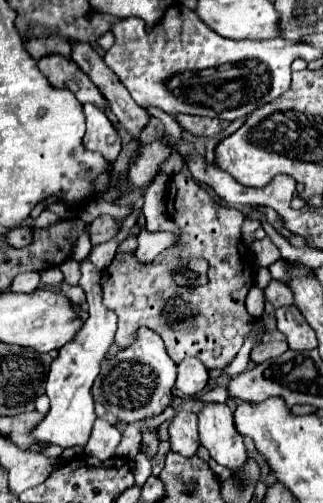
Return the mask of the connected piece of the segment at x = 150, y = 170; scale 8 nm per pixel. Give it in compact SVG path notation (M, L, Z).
M154 140L146 146L140 146L140 156L136 160L136 164L130 168L128 174L128 182L132 182L134 186L142 186L144 182L152 180L158 172L158 166L170 156L170 148L166 144L162 144L160 140Z

